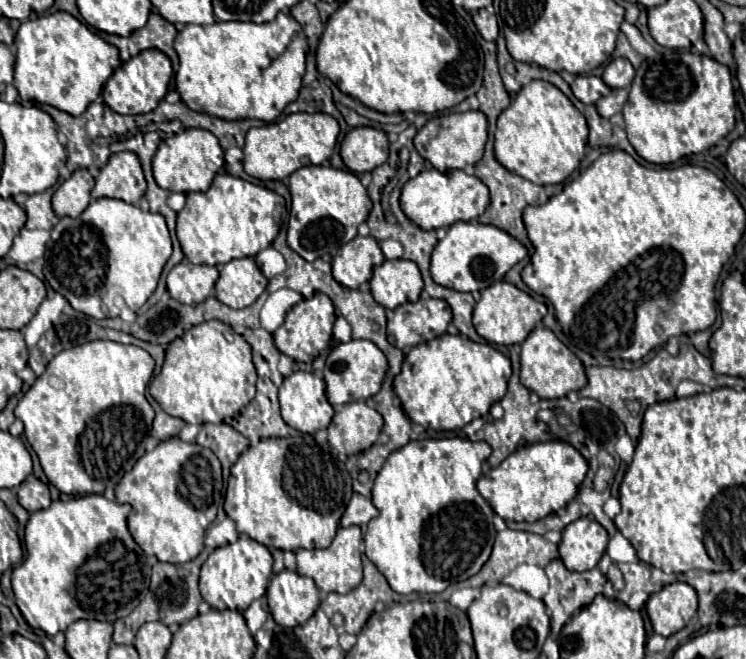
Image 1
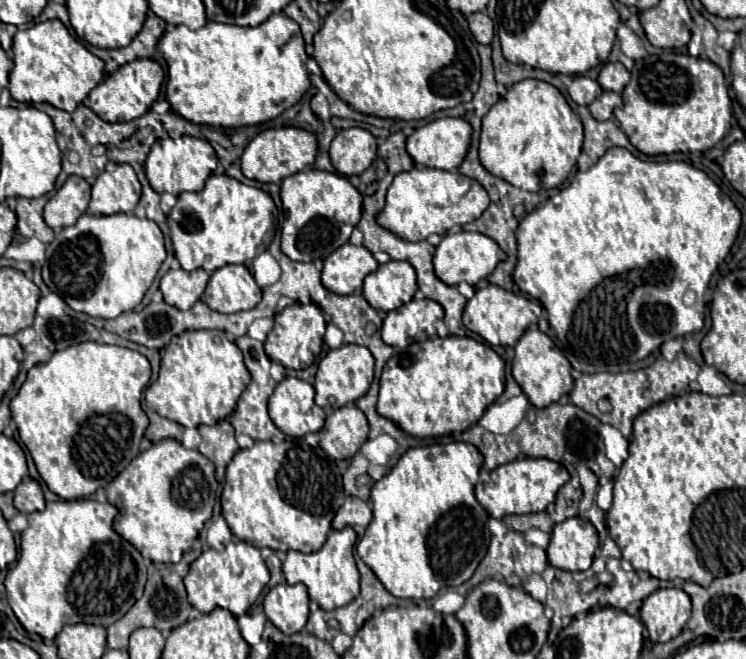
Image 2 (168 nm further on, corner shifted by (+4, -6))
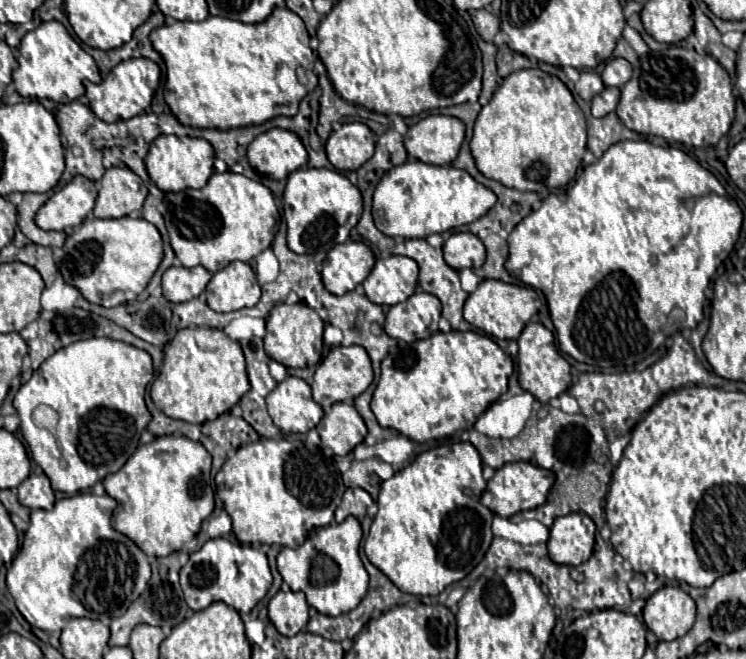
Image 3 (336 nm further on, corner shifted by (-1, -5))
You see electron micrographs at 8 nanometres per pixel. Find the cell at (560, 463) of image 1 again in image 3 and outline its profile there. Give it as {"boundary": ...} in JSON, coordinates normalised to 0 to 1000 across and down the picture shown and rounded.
{"boundary":[[[685,701],[685,704],[677,704],[674,710],[664,713],[664,722],[653,731],[645,762],[655,774],[661,774],[666,783],[682,786],[698,774],[712,774],[712,771],[731,765],[733,750],[741,741],[741,734],[744,734],[744,719],[739,719],[736,713],[723,710],[712,701]]]}

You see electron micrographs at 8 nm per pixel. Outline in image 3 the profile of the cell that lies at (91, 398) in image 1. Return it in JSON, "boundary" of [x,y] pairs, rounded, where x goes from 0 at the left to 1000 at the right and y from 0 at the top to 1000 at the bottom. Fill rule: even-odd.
{"boundary":[[[119,513],[98,519],[82,531],[76,531],[71,540],[66,540],[42,571],[39,580],[34,580],[20,607],[17,616],[28,634],[28,656],[34,671],[42,680],[44,698],[58,710],[63,725],[68,728],[71,744],[87,747],[87,750],[103,750],[119,744],[127,731],[141,728],[141,722],[154,719],[170,695],[184,683],[189,656],[202,640],[202,628],[194,616],[194,589],[205,574],[205,549],[202,540],[181,528],[176,522],[149,516],[149,513]],[[52,613],[63,613],[79,628],[76,643],[76,662],[68,656],[60,656],[60,649],[50,649],[44,640],[44,622]]]}

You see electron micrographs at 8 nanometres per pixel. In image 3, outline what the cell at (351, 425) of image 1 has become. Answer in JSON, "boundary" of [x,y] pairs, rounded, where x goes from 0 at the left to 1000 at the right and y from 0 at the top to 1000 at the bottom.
{"boundary":[[[468,610],[446,613],[446,619],[428,640],[425,656],[433,674],[441,677],[452,692],[465,692],[492,662],[484,628]]]}

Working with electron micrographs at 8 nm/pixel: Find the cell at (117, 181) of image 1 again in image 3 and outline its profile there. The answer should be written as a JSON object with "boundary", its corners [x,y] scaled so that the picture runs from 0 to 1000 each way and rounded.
{"boundary":[[[151,252],[135,270],[125,325],[127,331],[165,331],[189,319],[194,300],[197,282],[192,273],[168,252]]]}

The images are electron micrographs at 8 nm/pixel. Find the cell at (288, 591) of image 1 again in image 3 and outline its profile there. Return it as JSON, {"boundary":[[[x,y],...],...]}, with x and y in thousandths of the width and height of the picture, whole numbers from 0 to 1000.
{"boundary":[[[374,895],[361,910],[361,941],[379,965],[401,962],[414,941],[414,917],[409,901],[393,895]]]}

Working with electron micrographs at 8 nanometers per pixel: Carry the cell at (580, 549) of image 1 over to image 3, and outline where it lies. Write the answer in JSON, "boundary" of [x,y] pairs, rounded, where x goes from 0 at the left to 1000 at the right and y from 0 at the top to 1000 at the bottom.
{"boundary":[[[752,783],[739,798],[736,844],[747,856],[776,859],[787,853],[798,829],[798,792],[790,783]]]}

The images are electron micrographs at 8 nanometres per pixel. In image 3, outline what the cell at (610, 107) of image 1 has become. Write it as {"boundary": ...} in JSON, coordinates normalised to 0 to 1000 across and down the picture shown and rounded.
{"boundary":[[[811,134],[806,143],[795,149],[792,170],[798,179],[808,179],[827,164],[827,155],[830,155],[830,134]]]}

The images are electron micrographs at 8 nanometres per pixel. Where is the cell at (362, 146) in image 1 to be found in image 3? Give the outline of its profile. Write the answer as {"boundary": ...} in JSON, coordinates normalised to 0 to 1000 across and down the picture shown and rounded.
{"boundary":[[[484,185],[460,188],[457,197],[446,200],[438,212],[438,240],[441,246],[460,261],[481,258],[503,228],[500,200]]]}

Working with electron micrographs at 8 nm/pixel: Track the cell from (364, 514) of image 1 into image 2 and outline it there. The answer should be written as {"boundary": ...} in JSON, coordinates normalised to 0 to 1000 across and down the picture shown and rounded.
{"boundary":[[[464,754],[458,769],[450,775],[450,781],[445,788],[445,800],[448,803],[461,803],[464,797],[491,800],[496,791],[499,791],[496,766],[480,754]]]}

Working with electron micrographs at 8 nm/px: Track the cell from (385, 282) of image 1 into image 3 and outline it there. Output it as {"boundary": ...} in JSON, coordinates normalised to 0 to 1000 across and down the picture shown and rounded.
{"boundary":[[[546,388],[508,392],[489,422],[489,449],[503,461],[535,461],[556,446],[562,422],[559,398]]]}

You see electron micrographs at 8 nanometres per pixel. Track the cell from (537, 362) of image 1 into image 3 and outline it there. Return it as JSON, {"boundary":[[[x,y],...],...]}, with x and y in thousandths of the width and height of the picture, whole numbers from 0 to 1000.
{"boundary":[[[709,489],[696,510],[696,583],[701,592],[712,595],[725,613],[760,595],[765,586],[765,552],[749,537],[744,525],[744,510],[723,489]]]}

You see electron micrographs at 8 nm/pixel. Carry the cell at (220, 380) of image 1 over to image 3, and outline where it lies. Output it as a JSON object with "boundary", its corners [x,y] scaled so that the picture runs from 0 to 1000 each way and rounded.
{"boundary":[[[247,498],[221,525],[216,568],[202,586],[202,604],[227,634],[272,643],[307,625],[331,592],[328,543],[315,516],[288,498]]]}

